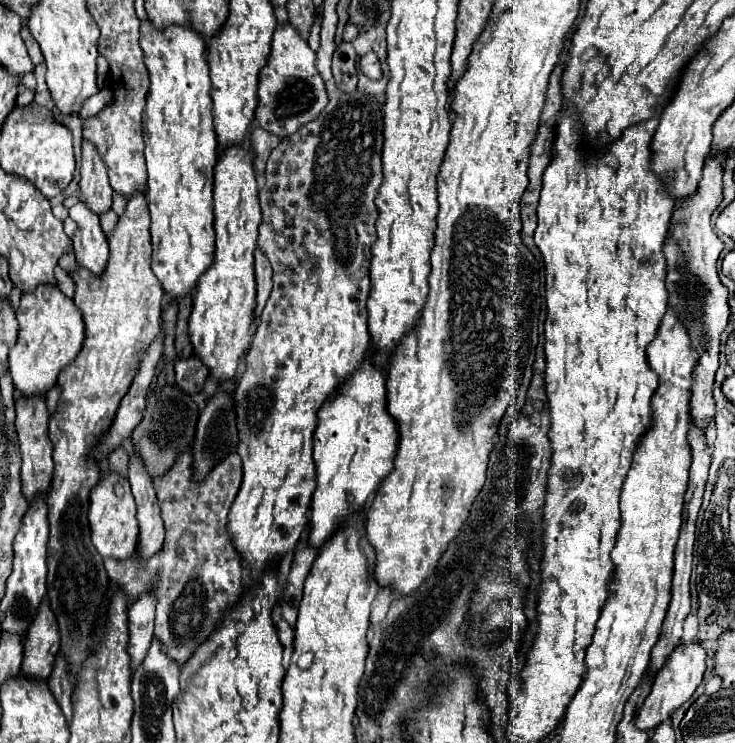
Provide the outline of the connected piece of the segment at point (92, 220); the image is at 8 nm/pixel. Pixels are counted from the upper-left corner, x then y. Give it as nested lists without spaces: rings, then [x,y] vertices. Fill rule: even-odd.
[[[78,202],[70,208],[70,218],[78,224],[76,236],[72,238],[76,262],[94,276],[102,276],[108,262],[108,242],[100,230],[98,216]]]

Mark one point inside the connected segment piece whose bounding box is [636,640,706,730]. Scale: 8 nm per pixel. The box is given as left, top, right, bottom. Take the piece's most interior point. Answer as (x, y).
(683, 671)

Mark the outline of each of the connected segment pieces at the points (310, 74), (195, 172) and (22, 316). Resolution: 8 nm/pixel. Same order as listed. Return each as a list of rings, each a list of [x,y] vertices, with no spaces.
[[[290,24],[278,26],[272,36],[272,54],[260,72],[256,108],[258,124],[270,134],[286,138],[310,120],[316,120],[316,116],[324,110],[324,104],[328,104],[328,94],[316,68],[316,52]]]
[[[148,20],[140,24],[140,46],[144,50],[144,62],[150,72],[150,92],[142,114],[144,142],[146,142],[146,166],[148,166],[148,210],[150,210],[150,234],[152,234],[152,270],[162,284],[162,290],[170,300],[190,294],[200,276],[214,262],[214,210],[212,210],[212,186],[216,166],[216,132],[212,126],[212,98],[210,76],[206,64],[206,42],[188,26],[172,26],[164,32],[152,28]]]
[[[42,284],[34,292],[22,294],[16,318],[20,322],[20,332],[8,360],[14,386],[24,398],[44,396],[50,388],[54,388],[58,374],[66,368],[66,364],[72,364],[72,360],[80,354],[86,336],[82,314],[56,286]]]

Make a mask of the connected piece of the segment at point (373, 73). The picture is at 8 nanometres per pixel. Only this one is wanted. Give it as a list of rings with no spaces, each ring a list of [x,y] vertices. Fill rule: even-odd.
[[[368,52],[360,58],[360,70],[372,78],[372,80],[380,80],[382,78],[382,66],[380,66],[380,60],[374,52]]]

